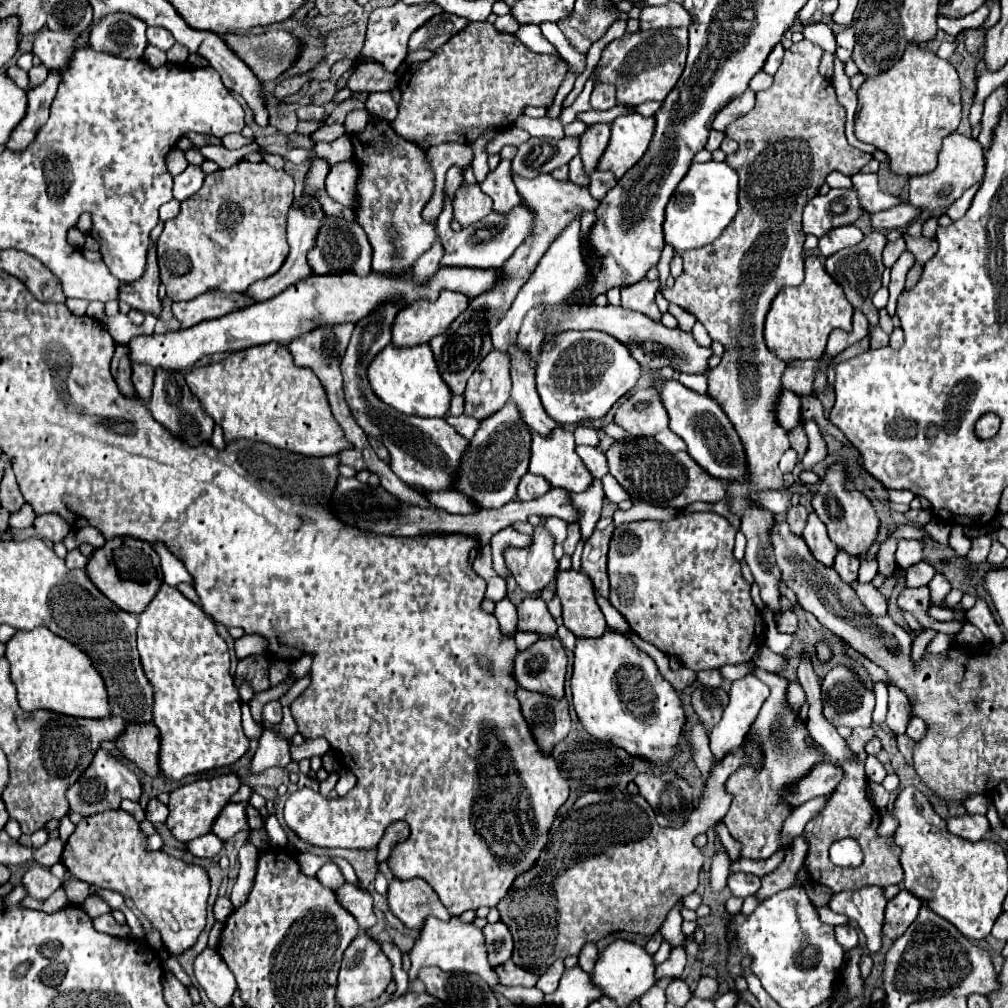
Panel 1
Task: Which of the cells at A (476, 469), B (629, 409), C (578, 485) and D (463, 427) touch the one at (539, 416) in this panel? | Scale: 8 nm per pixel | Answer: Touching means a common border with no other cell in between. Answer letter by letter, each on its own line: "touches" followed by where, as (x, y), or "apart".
A: touches (520, 415)
B: apart
C: touches (545, 436)
D: apart

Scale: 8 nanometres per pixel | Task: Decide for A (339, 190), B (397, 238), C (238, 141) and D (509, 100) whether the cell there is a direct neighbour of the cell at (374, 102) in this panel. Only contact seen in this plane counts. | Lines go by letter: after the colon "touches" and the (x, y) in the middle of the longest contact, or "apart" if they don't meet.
A: apart
B: touches (381, 118)
C: apart
D: touches (396, 114)

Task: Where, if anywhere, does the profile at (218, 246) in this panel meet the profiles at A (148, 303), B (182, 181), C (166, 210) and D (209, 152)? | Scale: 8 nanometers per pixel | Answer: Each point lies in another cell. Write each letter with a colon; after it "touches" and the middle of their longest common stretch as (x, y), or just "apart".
A: touches (157, 263)
B: touches (197, 191)
C: touches (175, 215)
D: touches (231, 165)

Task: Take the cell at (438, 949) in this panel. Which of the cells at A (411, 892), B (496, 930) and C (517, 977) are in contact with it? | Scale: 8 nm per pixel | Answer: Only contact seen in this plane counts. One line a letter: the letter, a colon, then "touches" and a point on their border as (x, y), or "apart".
A: touches (433, 916)
B: touches (486, 949)
C: touches (496, 974)

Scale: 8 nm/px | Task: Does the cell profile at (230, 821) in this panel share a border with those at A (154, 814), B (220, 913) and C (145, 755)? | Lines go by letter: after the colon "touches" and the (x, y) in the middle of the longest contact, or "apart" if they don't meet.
A: apart
B: apart
C: apart

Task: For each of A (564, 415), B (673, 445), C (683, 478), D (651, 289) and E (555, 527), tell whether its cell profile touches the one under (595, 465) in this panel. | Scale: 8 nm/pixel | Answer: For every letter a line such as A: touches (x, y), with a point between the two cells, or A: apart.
A: apart
B: apart
C: touches (606, 462)
D: apart
E: apart

